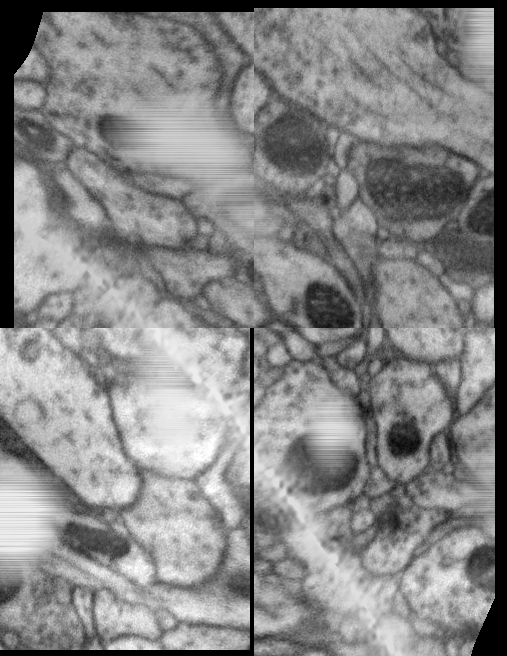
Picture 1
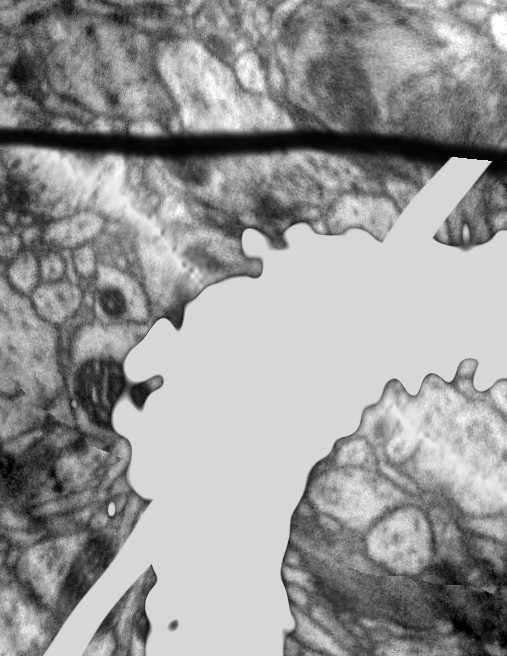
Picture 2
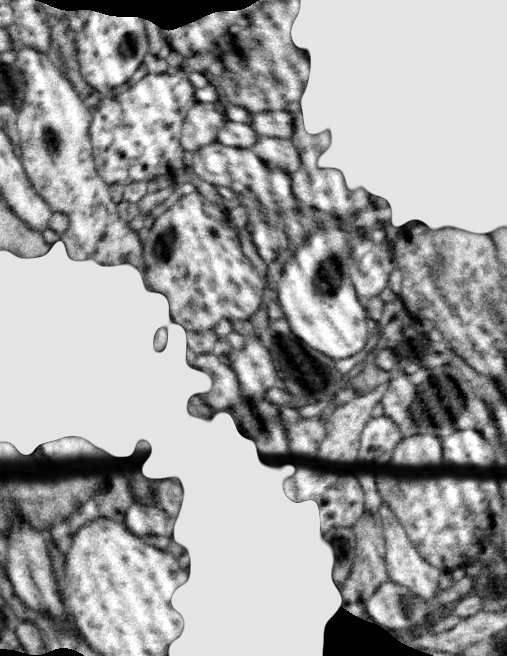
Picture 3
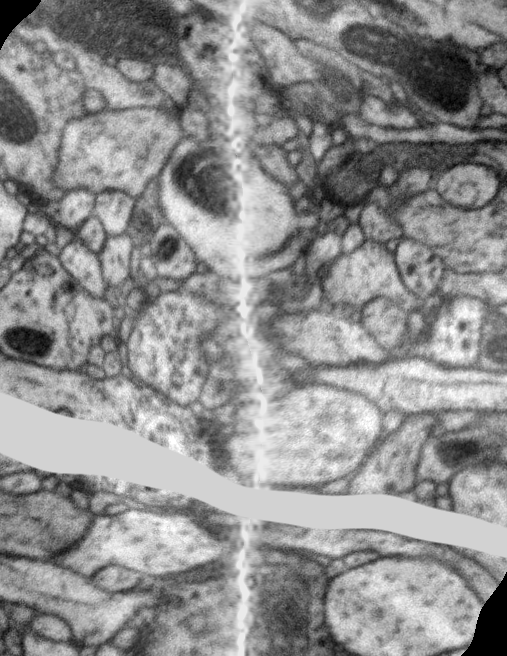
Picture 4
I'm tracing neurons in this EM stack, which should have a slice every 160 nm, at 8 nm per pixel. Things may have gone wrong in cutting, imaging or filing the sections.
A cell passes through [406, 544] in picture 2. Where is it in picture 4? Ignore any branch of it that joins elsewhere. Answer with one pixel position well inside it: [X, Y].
[468, 185]

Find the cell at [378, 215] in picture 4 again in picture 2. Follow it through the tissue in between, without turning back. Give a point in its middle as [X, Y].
[356, 452]

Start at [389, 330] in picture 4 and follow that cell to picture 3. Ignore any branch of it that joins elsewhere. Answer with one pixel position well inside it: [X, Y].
[304, 437]

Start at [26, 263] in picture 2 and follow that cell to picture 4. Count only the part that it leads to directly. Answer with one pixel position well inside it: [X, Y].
[76, 206]

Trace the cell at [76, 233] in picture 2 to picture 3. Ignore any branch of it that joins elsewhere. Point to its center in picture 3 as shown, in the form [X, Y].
[201, 127]

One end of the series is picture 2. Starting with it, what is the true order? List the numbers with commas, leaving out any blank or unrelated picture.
2, 4, 3, 1

